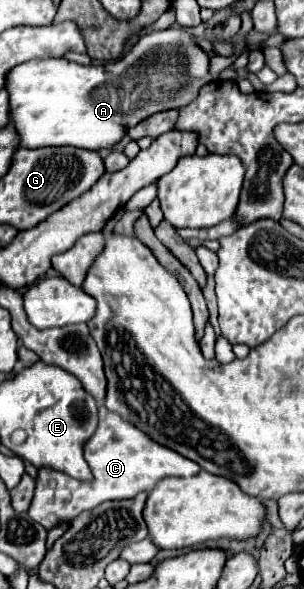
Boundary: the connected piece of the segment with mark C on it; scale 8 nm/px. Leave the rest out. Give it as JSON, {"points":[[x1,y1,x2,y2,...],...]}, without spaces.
{"points":[[99,406,99,426,95,434,85,442,83,452,93,472,91,482,73,480,67,478,67,474,49,468,37,470,35,496,27,514,45,530,51,530,61,522,71,522,81,512,91,510,105,500,133,498,143,490,151,492,155,484,165,476,195,476,201,470,189,458,183,458,181,454,153,442,147,434,141,434,141,430,133,428,133,424,125,422,119,414,105,410,105,406]]}

